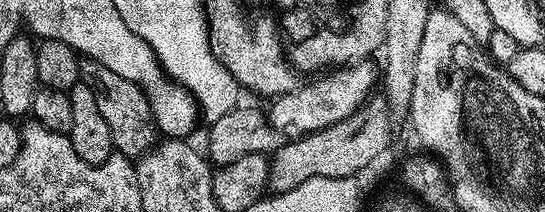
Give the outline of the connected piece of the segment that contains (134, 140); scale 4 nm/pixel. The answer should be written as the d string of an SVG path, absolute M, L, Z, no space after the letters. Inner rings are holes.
M87 60L87 69L81 73L82 80L93 91L93 99L97 101L97 108L101 111L102 118L105 119L106 126L109 127L111 136L111 148L114 152L123 157L138 159L154 149L157 144L157 130L155 127L155 116L151 114L151 104L147 102L147 94L134 85L129 79L121 79L121 75L113 75L109 67L101 67L101 63Z

